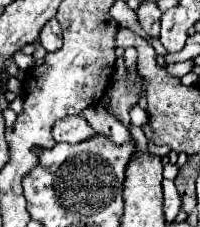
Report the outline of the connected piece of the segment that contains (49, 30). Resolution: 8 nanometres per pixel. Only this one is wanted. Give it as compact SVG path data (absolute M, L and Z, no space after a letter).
M49 19L41 33L39 33L39 43L47 49L47 51L57 51L61 47L61 27L57 23L57 19Z

